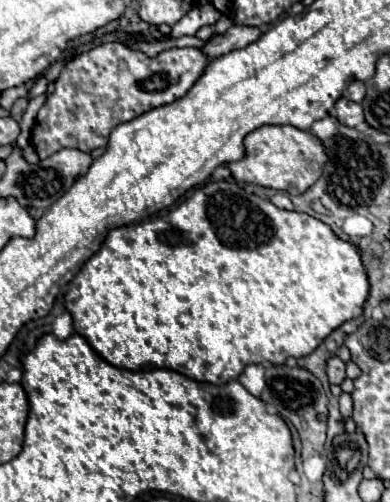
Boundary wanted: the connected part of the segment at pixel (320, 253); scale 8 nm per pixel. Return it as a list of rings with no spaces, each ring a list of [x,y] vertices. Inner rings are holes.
[[[221,180],[221,182],[207,182],[205,186],[197,188],[185,202],[175,206],[175,212],[169,212],[169,216],[165,218],[151,218],[147,222],[109,230],[99,252],[95,252],[85,262],[85,266],[77,272],[77,276],[67,284],[67,292],[63,298],[65,298],[65,308],[73,318],[75,332],[83,336],[91,344],[91,348],[109,364],[127,370],[149,370],[151,366],[153,368],[165,366],[169,370],[179,368],[177,372],[181,372],[183,376],[219,386],[219,384],[227,384],[229,380],[237,380],[247,364],[261,364],[261,362],[285,364],[289,356],[301,358],[311,354],[335,328],[339,328],[343,322],[351,318],[357,318],[363,312],[367,292],[369,292],[369,282],[357,248],[345,240],[339,240],[325,222],[309,214],[281,210],[273,206],[269,200],[261,200],[259,196],[239,192],[235,182]]]

